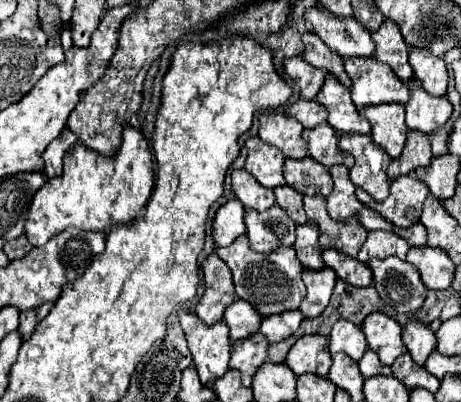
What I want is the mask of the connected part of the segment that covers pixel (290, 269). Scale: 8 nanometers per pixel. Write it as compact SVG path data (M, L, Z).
M238 236L230 246L218 248L216 254L230 266L234 274L234 286L236 286L238 298L252 304L262 316L280 314L286 310L298 310L306 294L306 286L302 282L304 268L296 258L294 248L280 248L270 254L260 254L250 250L246 236Z

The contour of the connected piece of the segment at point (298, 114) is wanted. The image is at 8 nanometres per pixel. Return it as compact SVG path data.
M298 100L298 102L290 104L284 114L300 120L304 128L314 128L314 126L326 122L328 112L316 100Z

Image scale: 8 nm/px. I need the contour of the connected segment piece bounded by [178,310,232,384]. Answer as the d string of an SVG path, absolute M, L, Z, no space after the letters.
M186 310L178 312L178 318L186 334L188 350L192 354L200 382L214 382L216 378L220 378L220 374L228 372L232 348L232 340L228 338L228 326L224 326L224 322L206 326L196 314Z

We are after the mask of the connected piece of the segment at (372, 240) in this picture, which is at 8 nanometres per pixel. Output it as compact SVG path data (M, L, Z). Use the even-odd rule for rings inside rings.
M368 232L368 240L360 248L358 260L360 262L368 262L372 258L384 260L388 256L406 258L408 250L410 250L410 244L394 232Z

